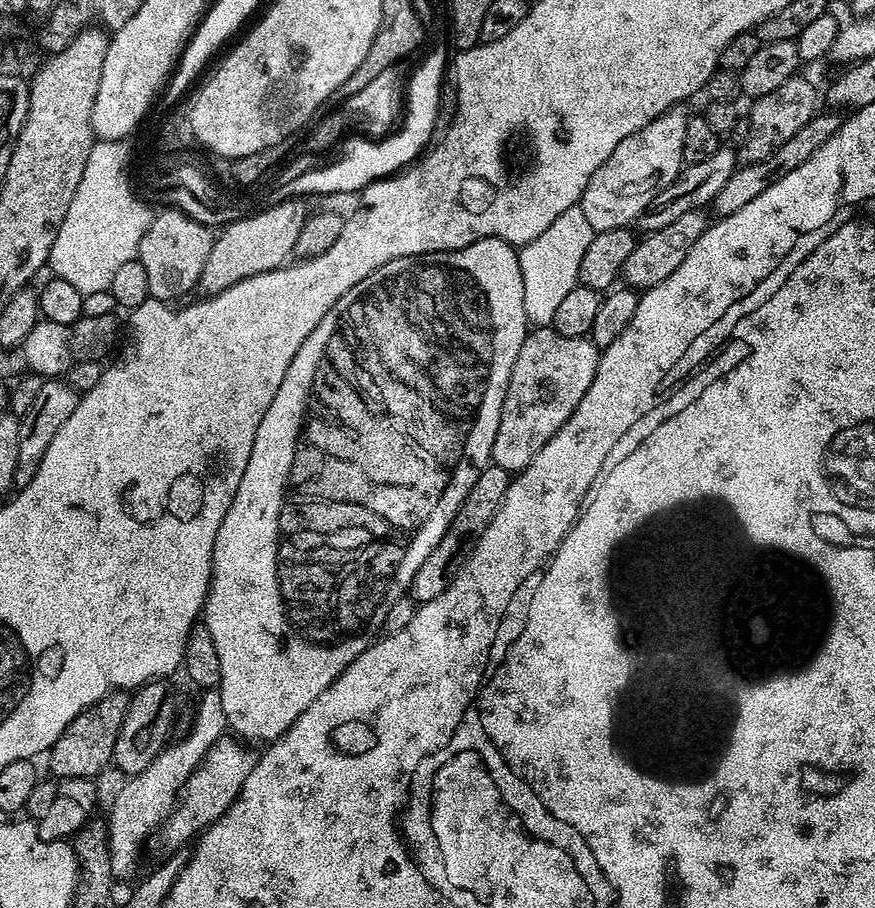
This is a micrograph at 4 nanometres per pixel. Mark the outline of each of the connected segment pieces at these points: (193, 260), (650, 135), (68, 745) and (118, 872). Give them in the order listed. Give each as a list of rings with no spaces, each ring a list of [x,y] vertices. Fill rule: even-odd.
[[[168,206],[164,210],[165,212],[157,211],[153,215],[136,255],[146,270],[147,280],[150,281],[149,297],[165,302],[180,302],[191,288],[195,289],[200,283],[202,266],[206,266],[214,232],[211,227],[199,224],[176,207]]]
[[[687,103],[675,104],[654,118],[654,122],[642,126],[642,130],[622,138],[614,154],[610,154],[610,158],[594,170],[578,205],[582,214],[586,214],[593,233],[635,225],[649,201],[675,182],[685,167],[682,142],[686,139],[686,122],[690,115],[688,107]]]
[[[121,690],[104,696],[94,706],[90,706],[66,730],[62,730],[62,738],[54,742],[54,746],[47,753],[46,761],[52,767],[51,775],[61,780],[70,778],[96,778],[96,775],[112,764],[114,742],[118,740],[118,730],[126,718],[126,710],[130,696],[127,691]]]
[[[205,689],[199,696],[188,734],[182,740],[167,745],[146,769],[127,777],[112,800],[106,827],[113,877],[120,878],[135,870],[146,838],[151,833],[153,835],[169,816],[190,774],[209,752],[210,746],[216,744],[227,731],[219,689]]]

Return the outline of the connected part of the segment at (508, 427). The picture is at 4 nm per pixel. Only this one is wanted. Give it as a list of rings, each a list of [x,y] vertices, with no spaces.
[[[536,326],[529,331],[522,342],[522,350],[518,350],[518,358],[514,362],[512,377],[508,383],[508,393],[504,399],[504,409],[498,422],[498,434],[494,434],[491,463],[497,464],[509,474],[520,472],[546,446],[546,442],[574,414],[578,402],[582,402],[582,394],[590,390],[590,382],[594,382],[601,349],[583,336],[563,336],[551,326]]]

